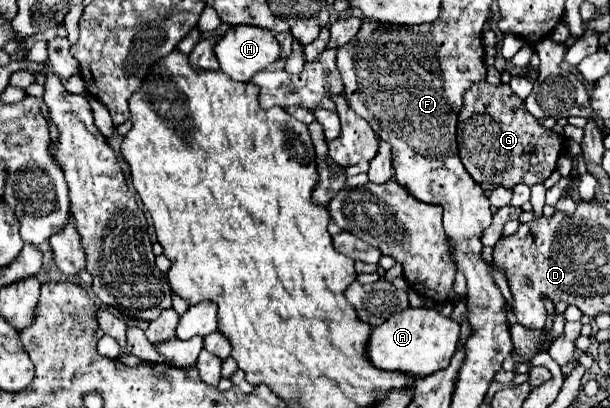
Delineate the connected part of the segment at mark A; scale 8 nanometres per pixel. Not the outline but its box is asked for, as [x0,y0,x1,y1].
[365,308,459,376]

